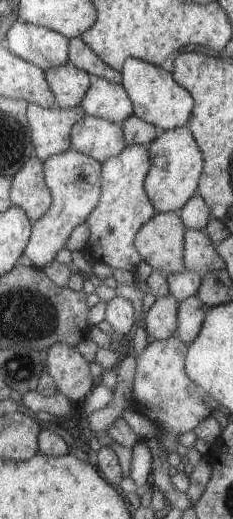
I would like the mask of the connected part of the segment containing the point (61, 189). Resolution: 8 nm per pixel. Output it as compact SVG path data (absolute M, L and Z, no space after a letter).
M74 149L47 157L43 161L45 184L51 193L50 207L40 219L31 222L31 234L23 254L37 268L54 260L56 252L64 247L68 235L76 225L85 221L96 207L101 192L101 163Z

